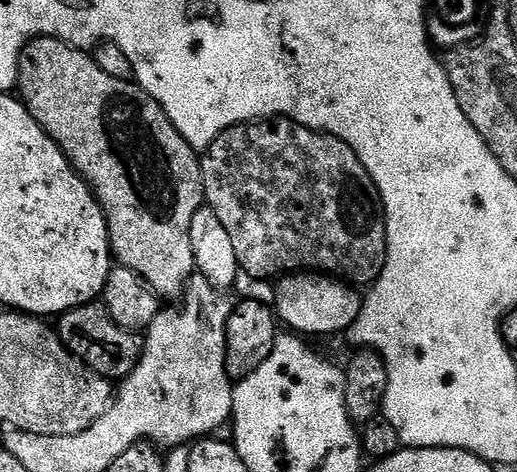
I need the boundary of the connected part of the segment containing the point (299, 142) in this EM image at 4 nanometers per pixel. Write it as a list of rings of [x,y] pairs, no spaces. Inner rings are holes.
[[[288,119],[246,121],[244,125],[232,125],[230,129],[224,129],[210,143],[208,149],[204,150],[201,157],[201,174],[205,184],[204,204],[211,211],[215,211],[215,215],[219,215],[219,223],[223,223],[231,244],[235,246],[235,259],[244,276],[246,273],[249,277],[258,277],[259,280],[265,281],[268,277],[277,279],[290,273],[312,271],[318,275],[338,278],[357,287],[362,287],[361,285],[369,287],[383,271],[385,266],[385,219],[378,191],[373,185],[373,180],[367,175],[363,163],[359,163],[355,151],[351,151],[351,147],[337,137],[308,129]]]

